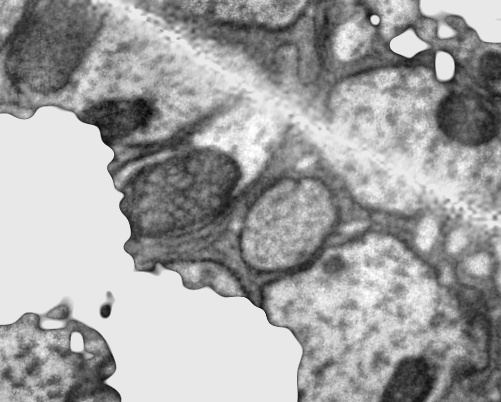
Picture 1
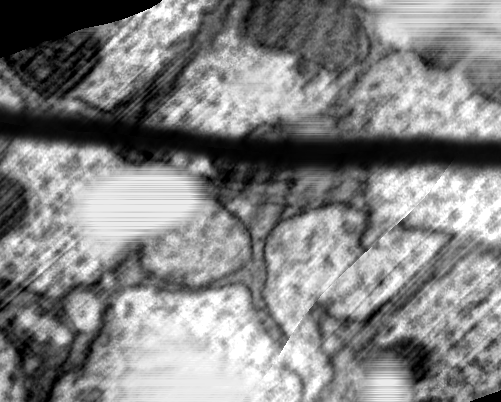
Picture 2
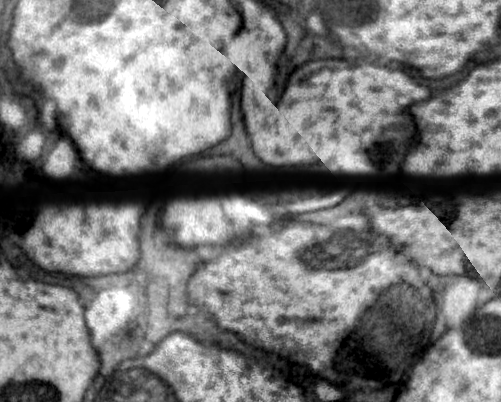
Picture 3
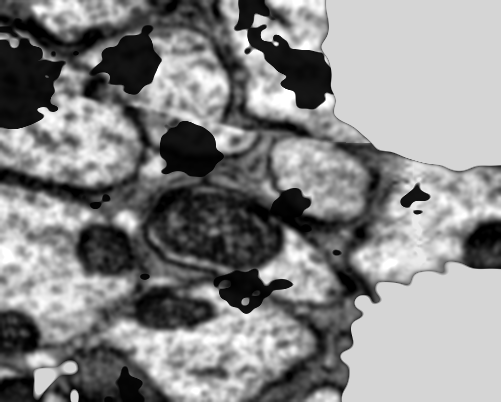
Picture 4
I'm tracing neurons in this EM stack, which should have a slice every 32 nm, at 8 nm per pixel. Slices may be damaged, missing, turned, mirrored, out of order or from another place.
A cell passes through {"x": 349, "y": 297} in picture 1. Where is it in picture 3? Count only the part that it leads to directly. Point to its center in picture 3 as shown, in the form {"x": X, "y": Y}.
{"x": 137, "y": 49}

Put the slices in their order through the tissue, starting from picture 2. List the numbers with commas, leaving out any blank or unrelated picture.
2, 4, 3, 1

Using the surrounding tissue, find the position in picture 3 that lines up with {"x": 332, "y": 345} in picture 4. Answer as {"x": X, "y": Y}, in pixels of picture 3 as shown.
{"x": 171, "y": 292}

